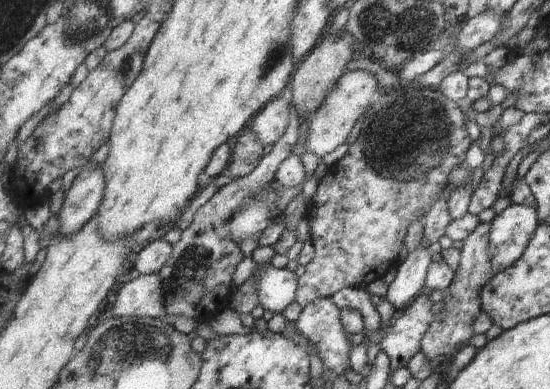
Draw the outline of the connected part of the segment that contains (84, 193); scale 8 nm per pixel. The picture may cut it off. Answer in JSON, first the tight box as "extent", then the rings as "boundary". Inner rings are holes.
{"extent":[56,164,106,236],"boundary":[[[89,164],[75,178],[70,189],[64,194],[64,202],[56,217],[62,236],[80,232],[98,212],[106,192],[104,165]]]}

